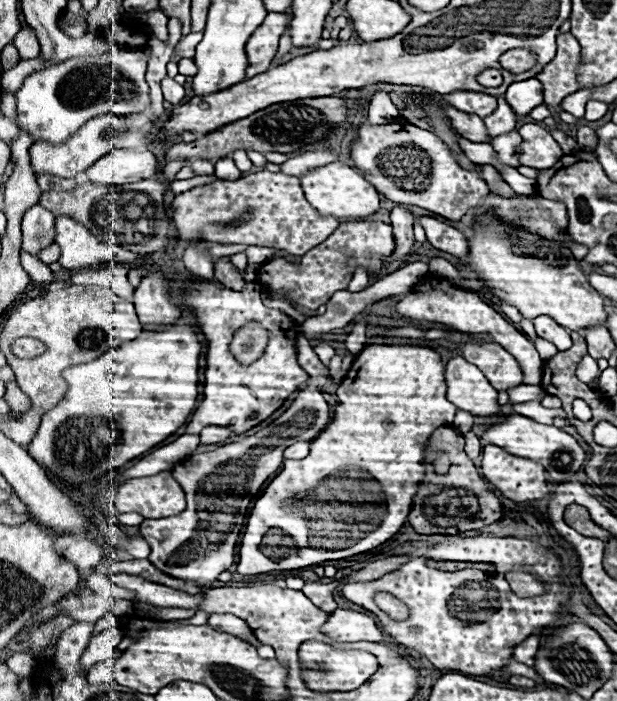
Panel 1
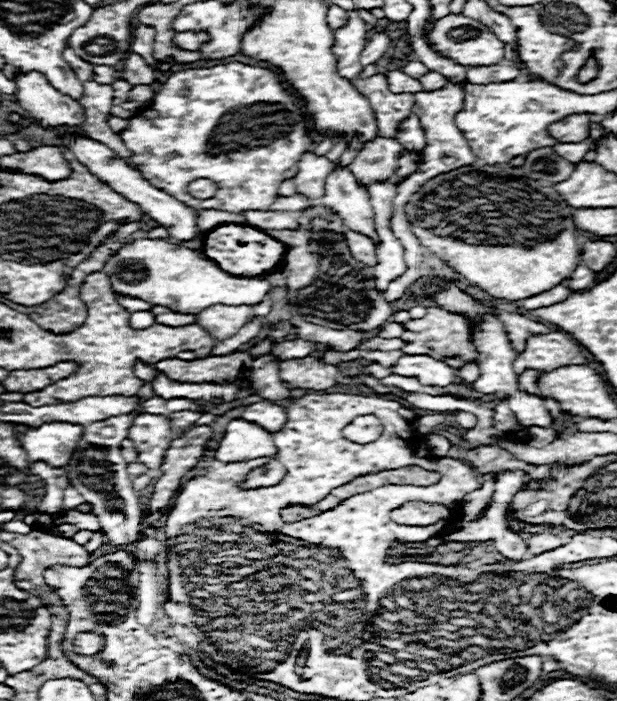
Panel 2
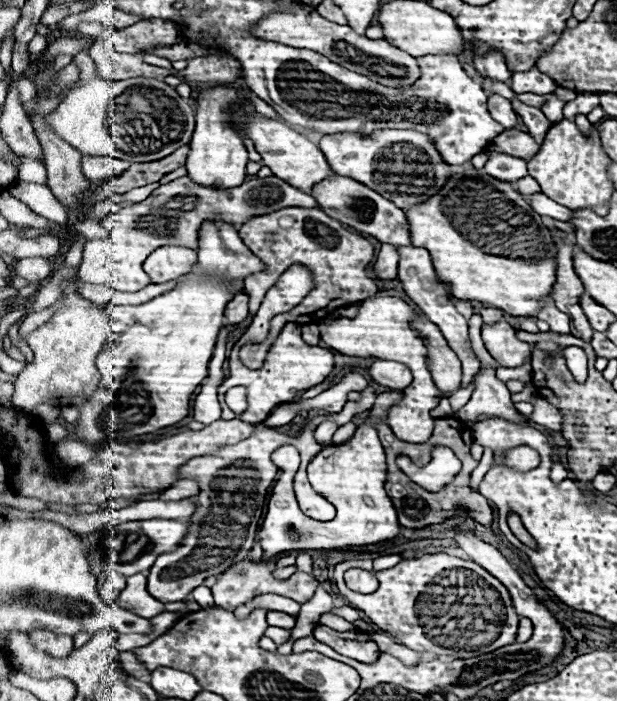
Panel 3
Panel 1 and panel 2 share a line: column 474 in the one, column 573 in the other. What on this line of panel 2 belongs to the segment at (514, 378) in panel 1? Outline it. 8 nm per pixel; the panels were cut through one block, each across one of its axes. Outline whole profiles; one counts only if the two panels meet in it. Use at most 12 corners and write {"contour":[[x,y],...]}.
{"contour":[[564,332],[528,338],[514,360],[526,368],[552,372],[588,362]]}

